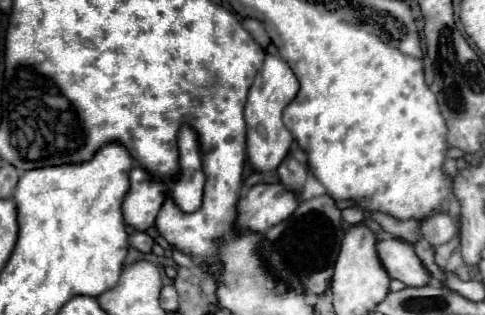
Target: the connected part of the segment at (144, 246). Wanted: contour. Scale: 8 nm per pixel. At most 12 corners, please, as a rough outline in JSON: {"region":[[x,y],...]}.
{"region":[[144,232],[130,236],[130,244],[140,252],[150,252],[154,238]]}

